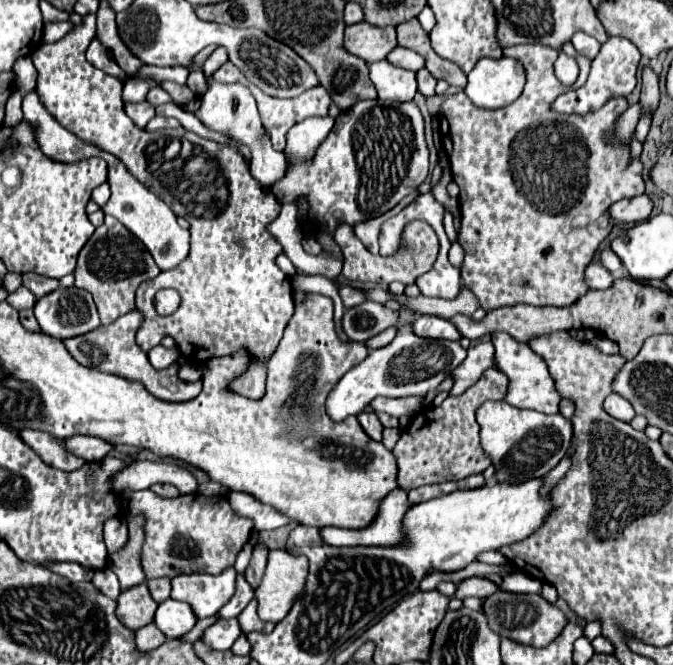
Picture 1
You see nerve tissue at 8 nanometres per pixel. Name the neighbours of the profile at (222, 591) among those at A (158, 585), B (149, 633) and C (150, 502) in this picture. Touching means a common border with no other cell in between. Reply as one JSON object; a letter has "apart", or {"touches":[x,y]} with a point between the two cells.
{"A":{"touches":[171,587]},"B":"apart","C":{"touches":[202,572]}}

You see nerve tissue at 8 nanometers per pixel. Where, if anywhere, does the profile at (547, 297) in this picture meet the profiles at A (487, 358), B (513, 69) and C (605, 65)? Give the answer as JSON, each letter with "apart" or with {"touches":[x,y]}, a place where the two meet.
{"A":"apart","B":{"touches":[509,103]},"C":{"touches":[577,89]}}

